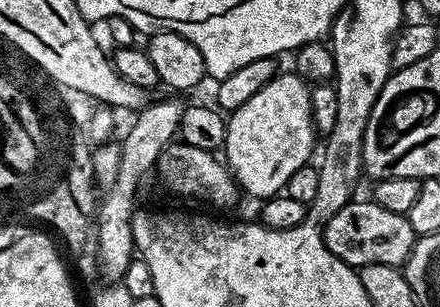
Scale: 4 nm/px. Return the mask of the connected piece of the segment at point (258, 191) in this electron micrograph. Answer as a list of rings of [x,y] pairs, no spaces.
[[[296,72],[278,73],[247,104],[228,115],[223,158],[238,187],[258,200],[280,195],[287,180],[310,161],[313,154],[313,117],[309,103],[310,87]]]

